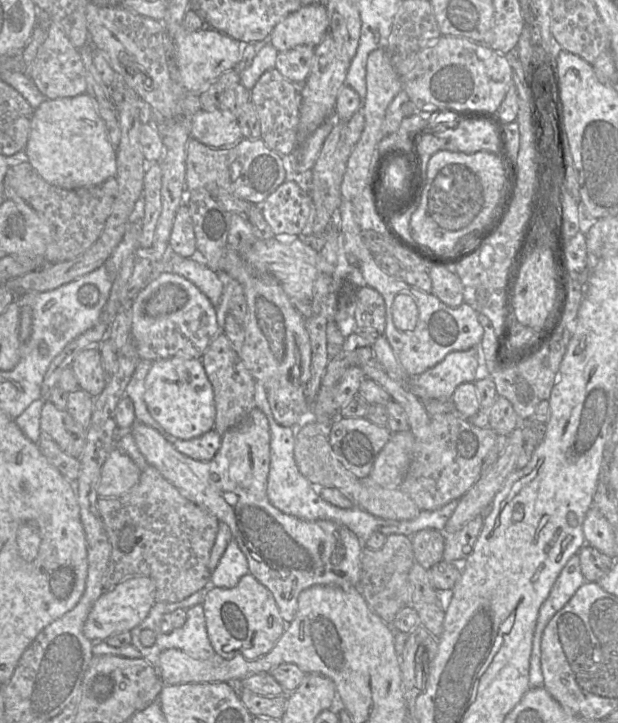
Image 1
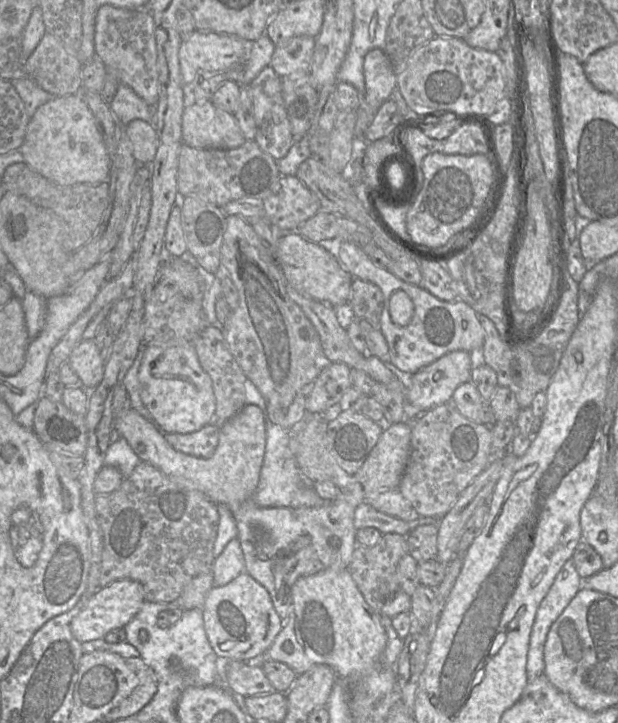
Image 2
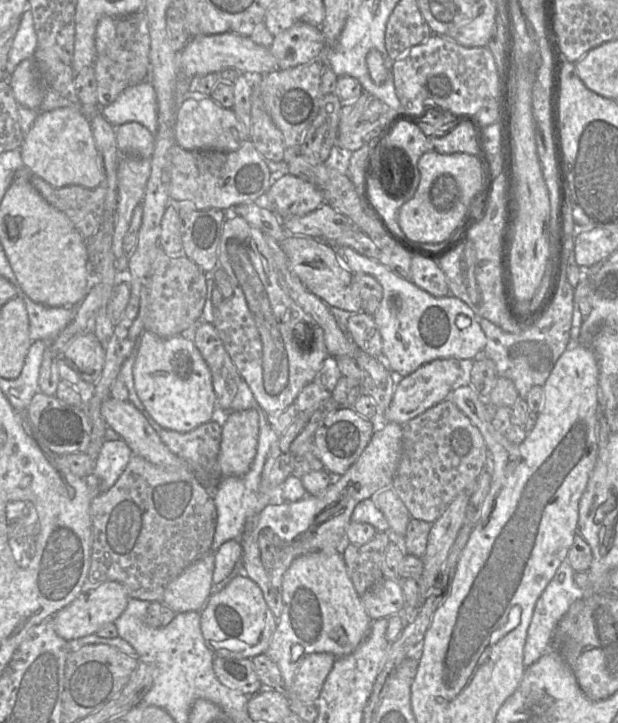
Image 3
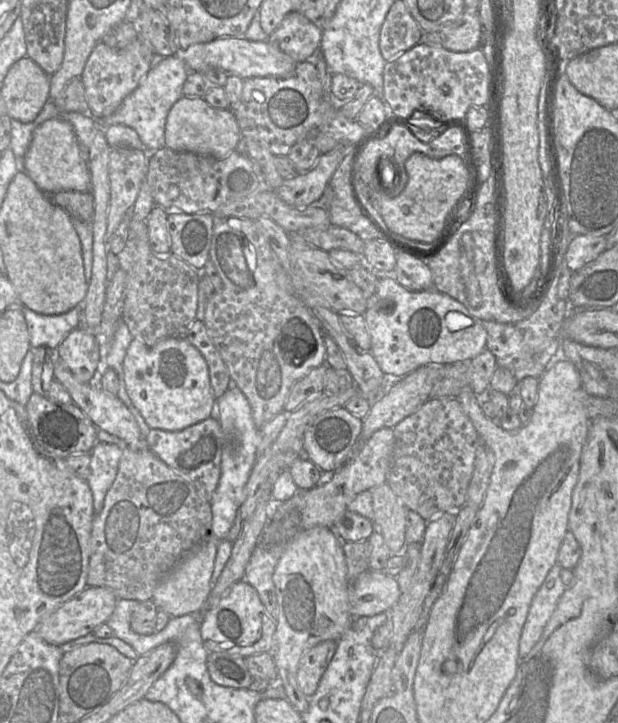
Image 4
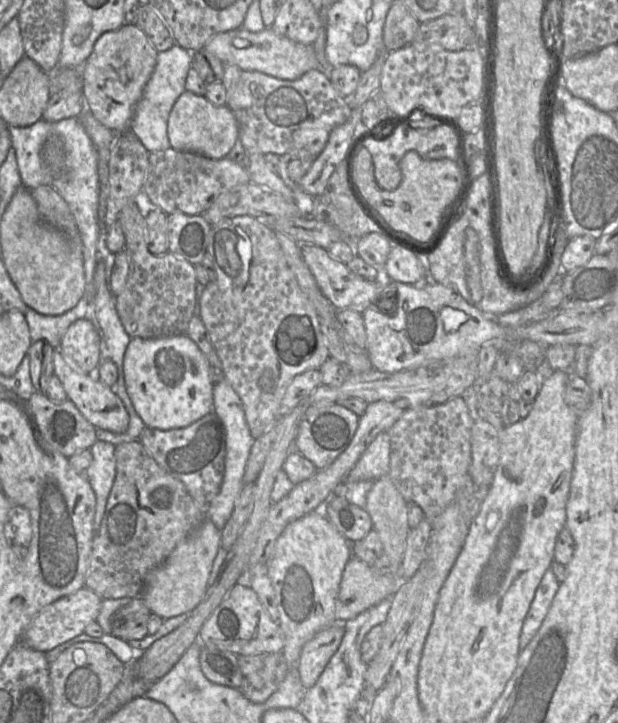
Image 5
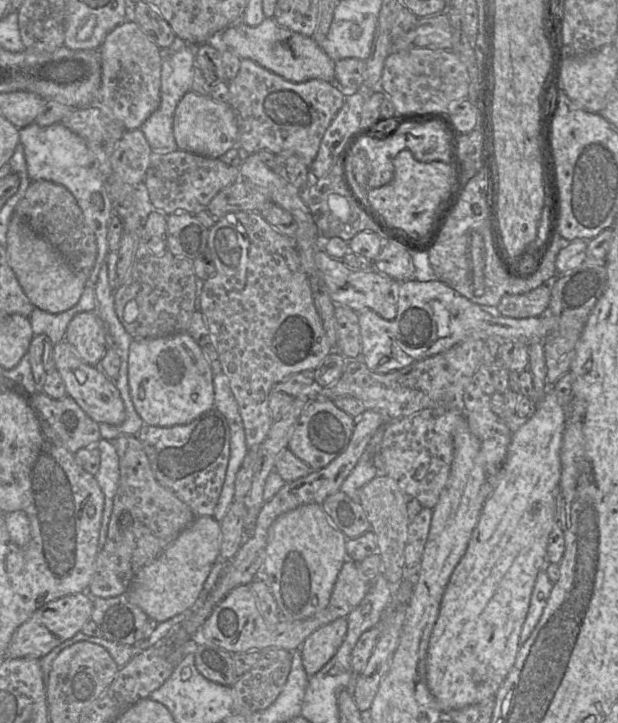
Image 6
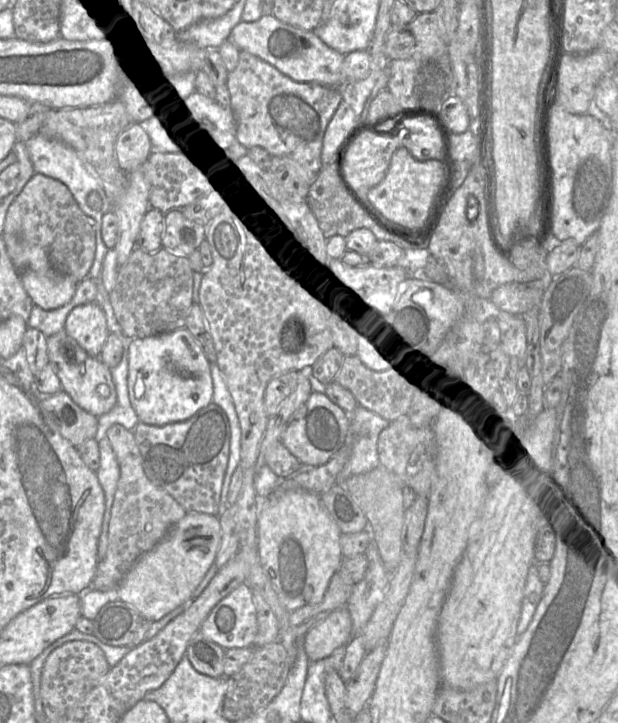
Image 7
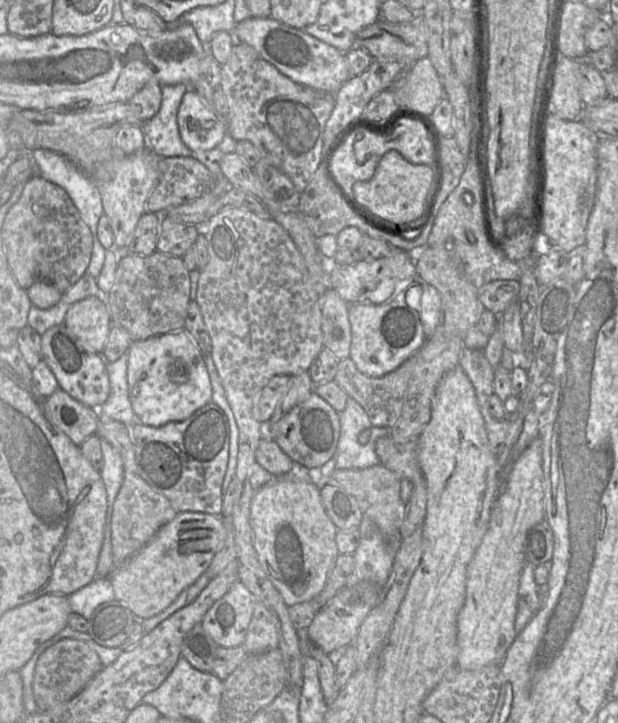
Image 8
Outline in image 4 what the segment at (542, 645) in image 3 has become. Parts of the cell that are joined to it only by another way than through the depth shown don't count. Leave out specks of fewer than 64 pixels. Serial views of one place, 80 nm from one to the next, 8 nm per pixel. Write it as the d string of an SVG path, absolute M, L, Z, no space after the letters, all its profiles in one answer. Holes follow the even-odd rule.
M556 563L548 572L535 594L519 642L519 657L525 657L541 638L545 626L566 590L560 573L563 567Z

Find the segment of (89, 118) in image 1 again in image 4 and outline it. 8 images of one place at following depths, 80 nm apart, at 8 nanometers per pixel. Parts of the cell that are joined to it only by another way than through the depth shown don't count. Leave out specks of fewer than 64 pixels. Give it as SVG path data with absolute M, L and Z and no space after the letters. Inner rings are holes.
M62 118L47 119L34 129L23 162L24 170L45 193L91 191L87 152L81 148L72 125Z

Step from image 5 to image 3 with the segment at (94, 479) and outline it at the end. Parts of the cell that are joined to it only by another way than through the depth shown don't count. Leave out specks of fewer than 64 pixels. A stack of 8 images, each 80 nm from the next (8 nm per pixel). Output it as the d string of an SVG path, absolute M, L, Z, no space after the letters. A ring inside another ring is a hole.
M123 439L104 441L94 461L93 475L98 479L98 491L108 491L122 475L132 455Z

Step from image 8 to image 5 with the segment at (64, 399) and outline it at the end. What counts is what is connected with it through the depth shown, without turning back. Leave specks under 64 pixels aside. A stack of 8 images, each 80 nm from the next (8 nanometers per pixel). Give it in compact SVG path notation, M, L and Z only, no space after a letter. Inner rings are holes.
M35 391L28 400L34 425L37 430L37 443L47 452L59 452L66 458L85 449L90 449L98 440L93 426L70 400L53 402L41 392Z

